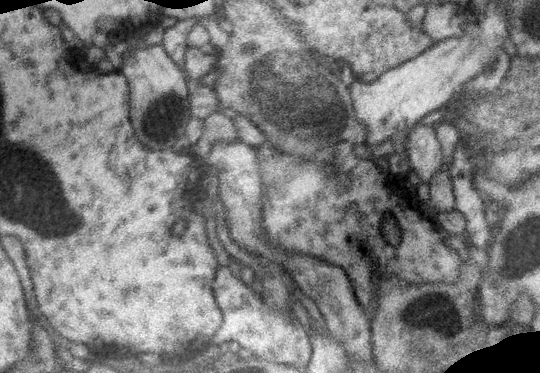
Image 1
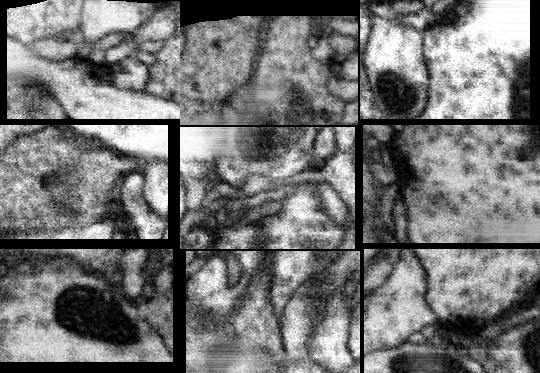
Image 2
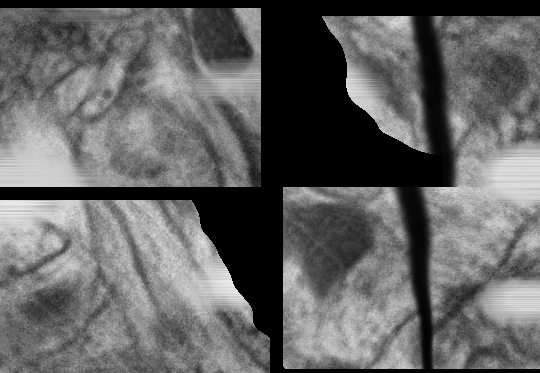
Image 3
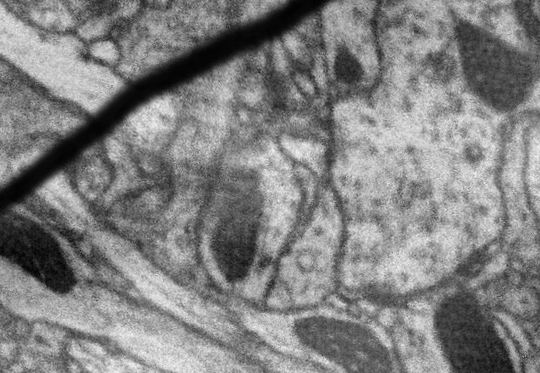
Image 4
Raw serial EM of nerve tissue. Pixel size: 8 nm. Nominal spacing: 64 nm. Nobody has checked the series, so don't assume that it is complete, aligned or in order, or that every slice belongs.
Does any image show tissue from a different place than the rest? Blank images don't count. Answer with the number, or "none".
none

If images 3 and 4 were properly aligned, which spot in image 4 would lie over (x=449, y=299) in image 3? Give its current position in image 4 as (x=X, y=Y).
(x=342, y=134)

